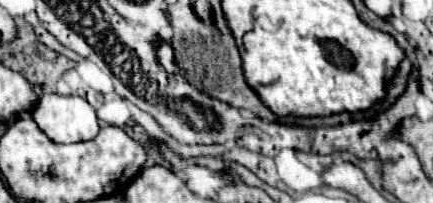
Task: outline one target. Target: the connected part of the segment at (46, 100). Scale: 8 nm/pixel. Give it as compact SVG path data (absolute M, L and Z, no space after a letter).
M43 94L31 116L53 142L61 144L91 140L99 132L95 110L81 96Z

